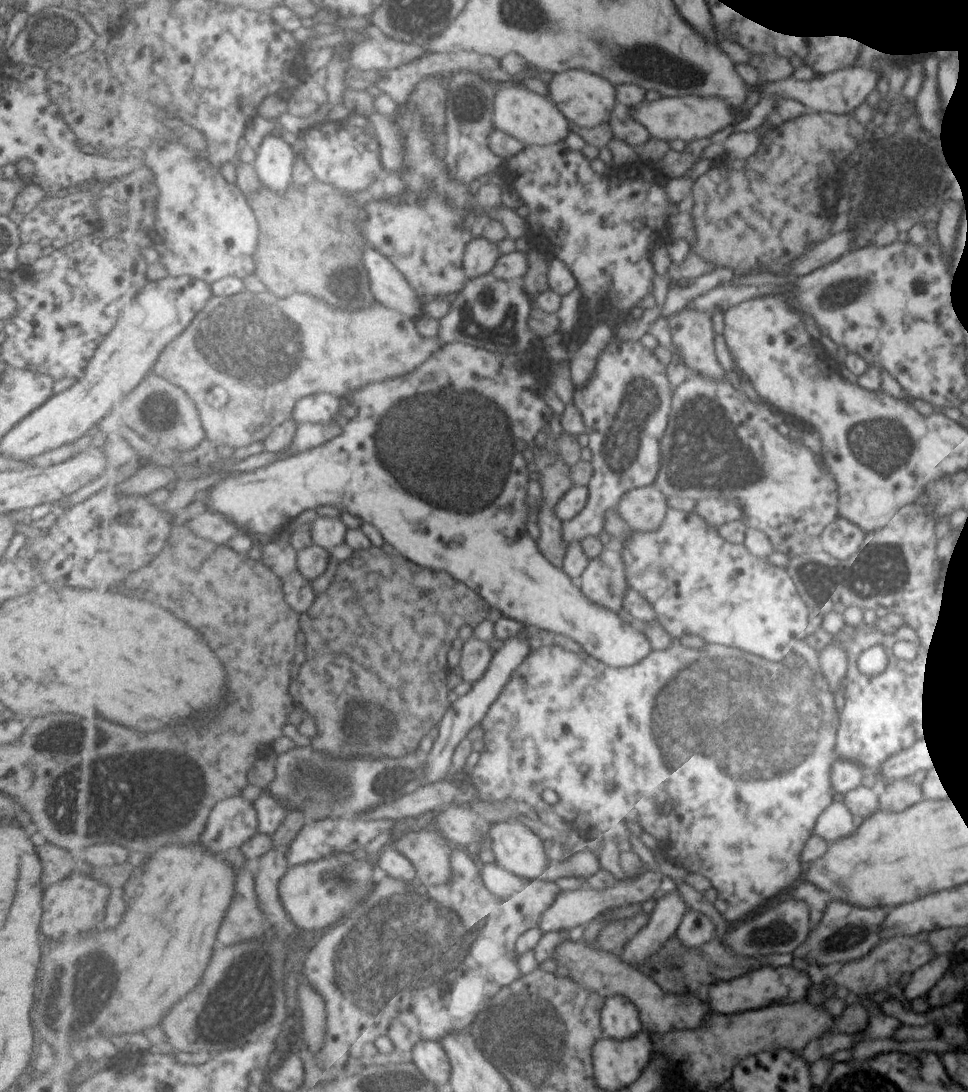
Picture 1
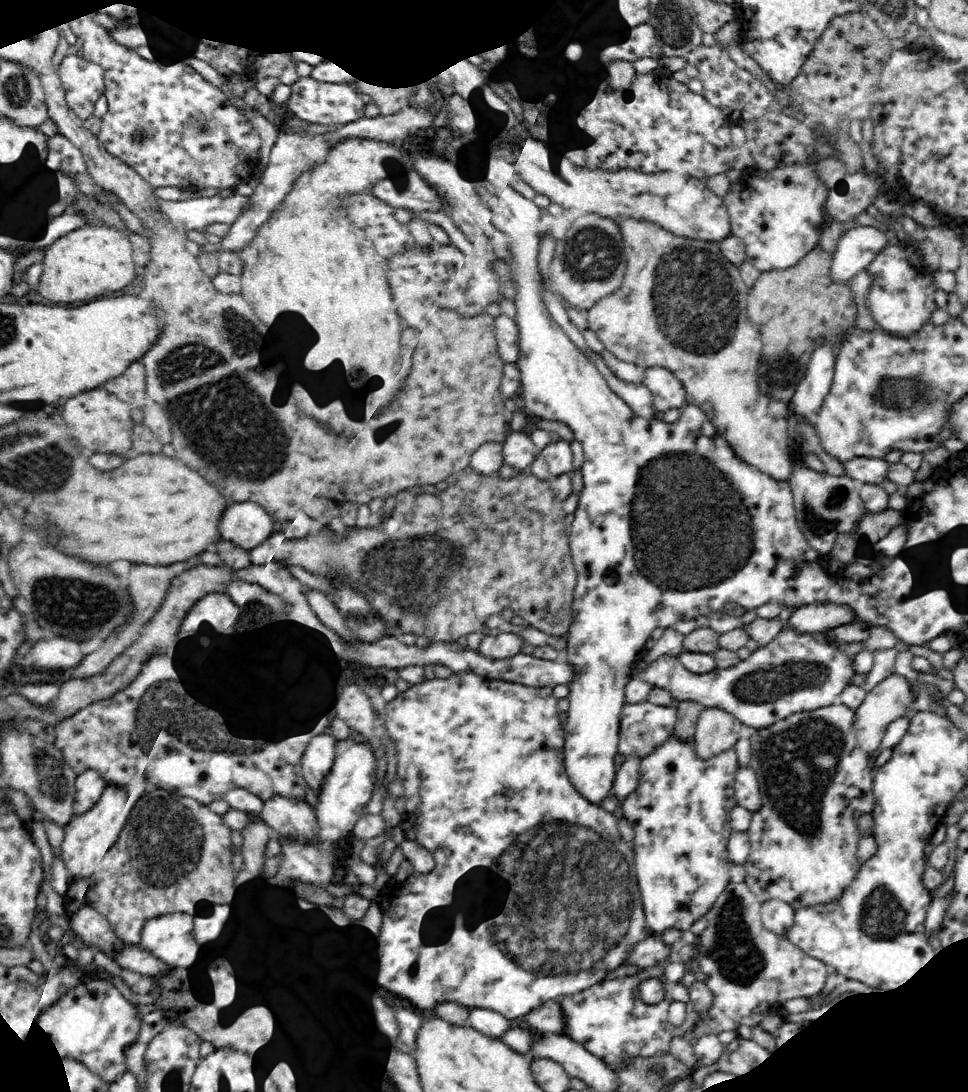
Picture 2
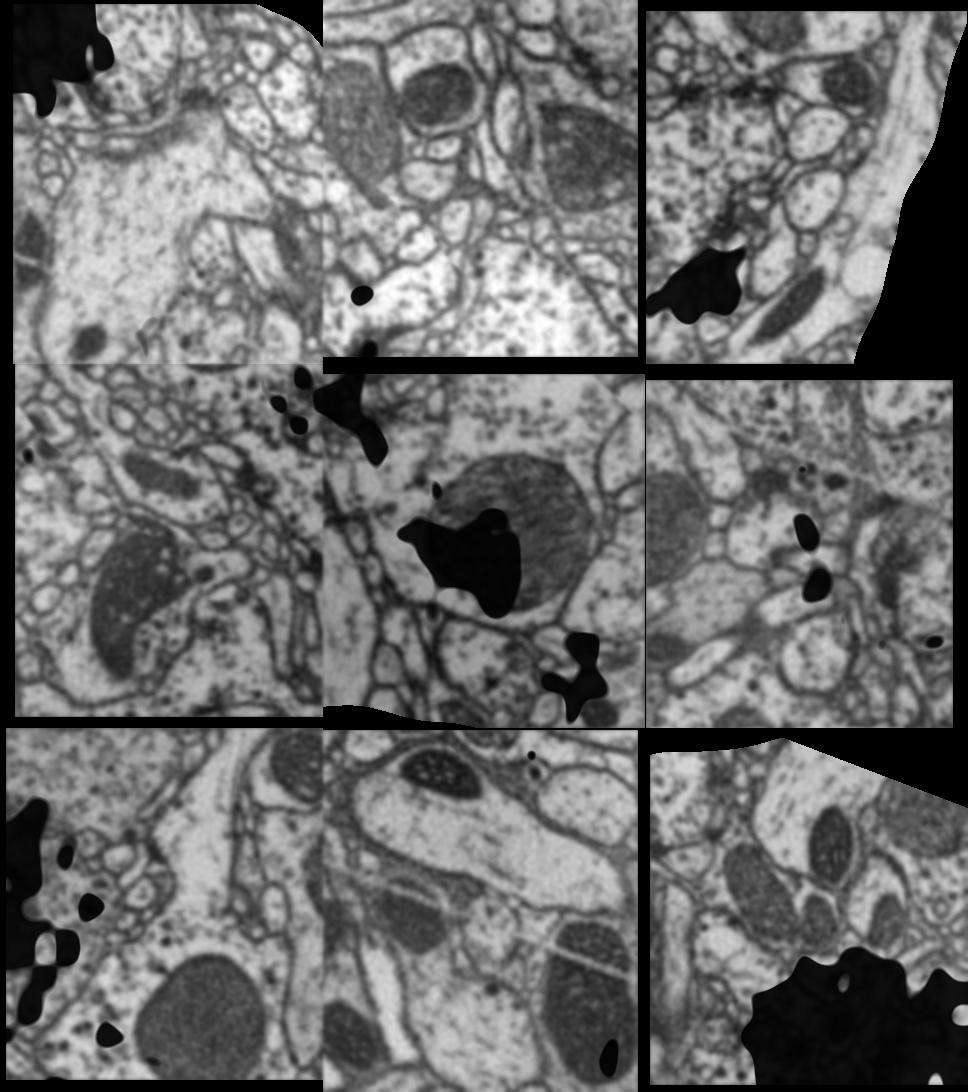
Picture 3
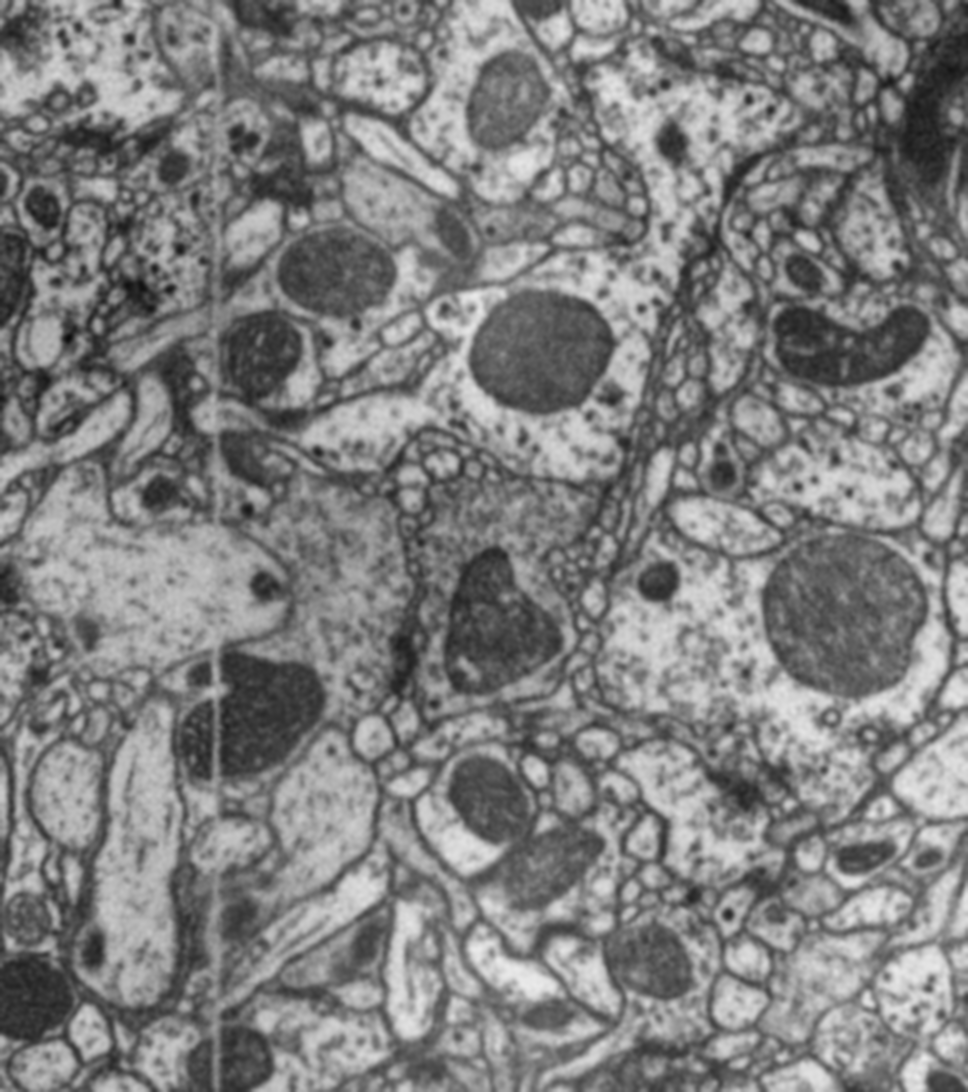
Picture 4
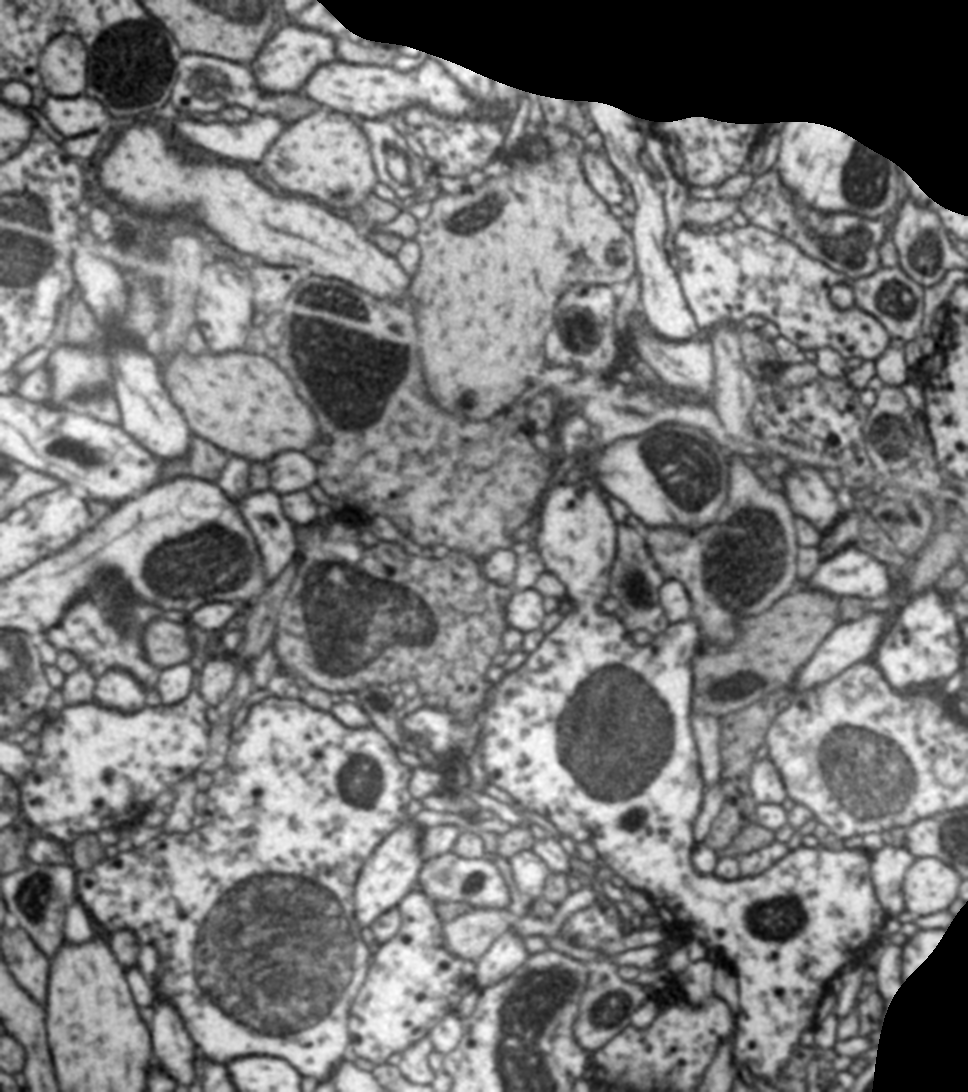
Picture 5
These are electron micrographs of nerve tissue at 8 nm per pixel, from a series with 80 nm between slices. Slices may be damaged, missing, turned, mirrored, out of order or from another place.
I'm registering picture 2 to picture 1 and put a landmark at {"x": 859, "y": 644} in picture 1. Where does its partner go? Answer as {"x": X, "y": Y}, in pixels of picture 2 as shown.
{"x": 661, "y": 972}

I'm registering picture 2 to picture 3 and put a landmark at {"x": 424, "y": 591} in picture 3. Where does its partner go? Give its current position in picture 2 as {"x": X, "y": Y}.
{"x": 535, "y": 997}

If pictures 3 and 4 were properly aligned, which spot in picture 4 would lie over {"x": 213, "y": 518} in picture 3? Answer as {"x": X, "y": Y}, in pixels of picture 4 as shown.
{"x": 746, "y": 276}

